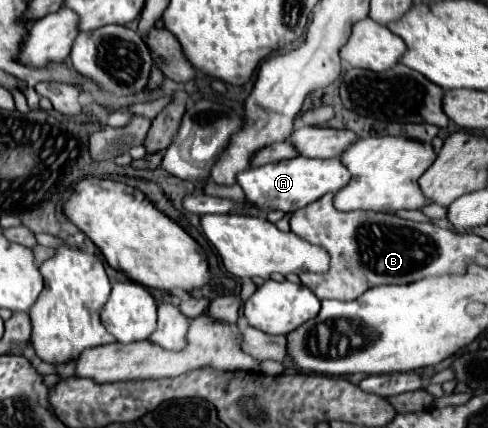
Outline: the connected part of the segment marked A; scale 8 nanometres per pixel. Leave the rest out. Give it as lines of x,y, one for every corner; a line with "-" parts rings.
294,157
288,161
278,161
278,163
270,163
264,167
250,167
246,171
242,171
236,181
242,187
246,199
242,203
242,211
250,209
252,203
258,209
264,211
284,211
284,213
292,213
298,211
300,207
306,207
308,203
320,199
326,193
336,193
340,191
344,185
348,185
350,181
350,171
338,161
338,159
310,159
310,157

